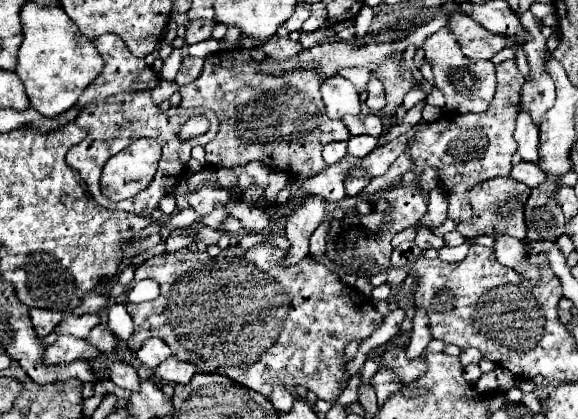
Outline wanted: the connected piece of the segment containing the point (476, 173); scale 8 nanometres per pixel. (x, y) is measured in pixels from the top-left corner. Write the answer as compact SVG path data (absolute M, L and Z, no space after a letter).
M514 60L498 64L496 78L498 86L488 110L478 114L444 114L436 122L424 124L424 128L420 128L410 142L410 156L418 168L432 166L440 170L440 182L450 202L448 218L452 218L454 222L468 220L468 216L472 214L466 196L472 184L498 176L510 176L512 170L512 156L516 154L516 140L512 134L516 128L518 102L524 78L518 72Z

